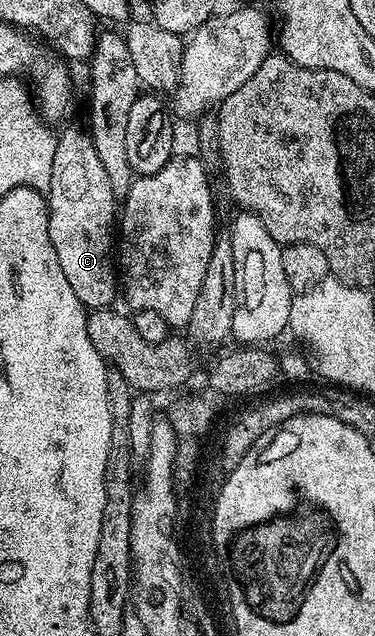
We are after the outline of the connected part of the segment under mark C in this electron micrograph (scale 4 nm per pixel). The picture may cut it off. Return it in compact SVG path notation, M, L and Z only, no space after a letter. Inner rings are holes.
M65 125L63 131L59 131L55 144L55 152L53 159L53 169L51 170L50 184L46 193L48 202L48 233L50 234L51 245L54 246L55 254L58 257L59 266L62 267L62 274L66 277L66 282L70 283L70 288L77 295L78 300L82 302L85 309L94 310L100 308L109 308L115 305L114 300L119 295L118 272L116 269L116 219L118 216L118 197L107 177L106 170L103 169L102 162L99 161L98 152L94 149L91 133L86 131L81 125L70 126Z

